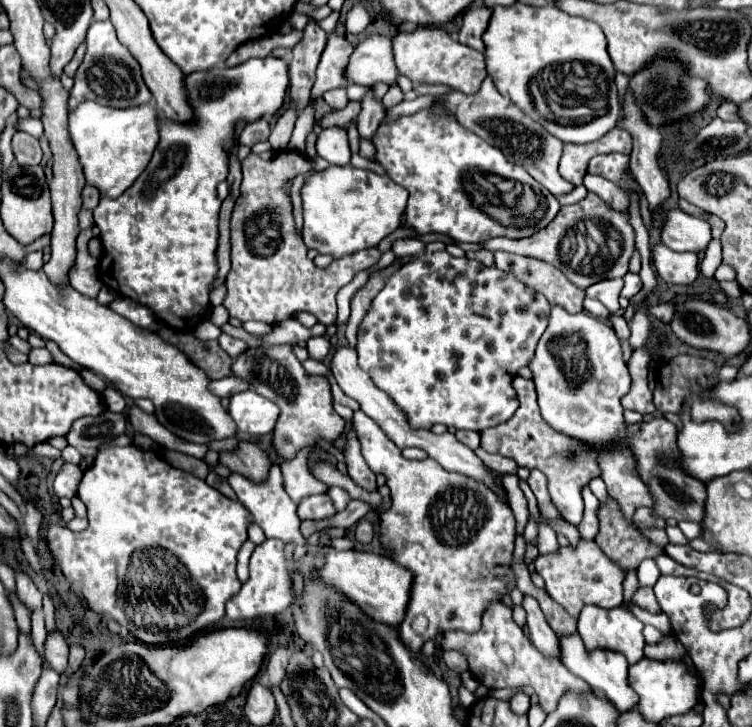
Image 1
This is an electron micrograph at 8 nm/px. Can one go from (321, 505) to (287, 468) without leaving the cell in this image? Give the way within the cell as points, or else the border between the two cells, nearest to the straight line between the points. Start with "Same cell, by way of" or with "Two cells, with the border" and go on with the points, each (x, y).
Two cells, with the border (298, 505), (301, 503), (301, 500), (304, 497), (320, 493), (327, 493)

